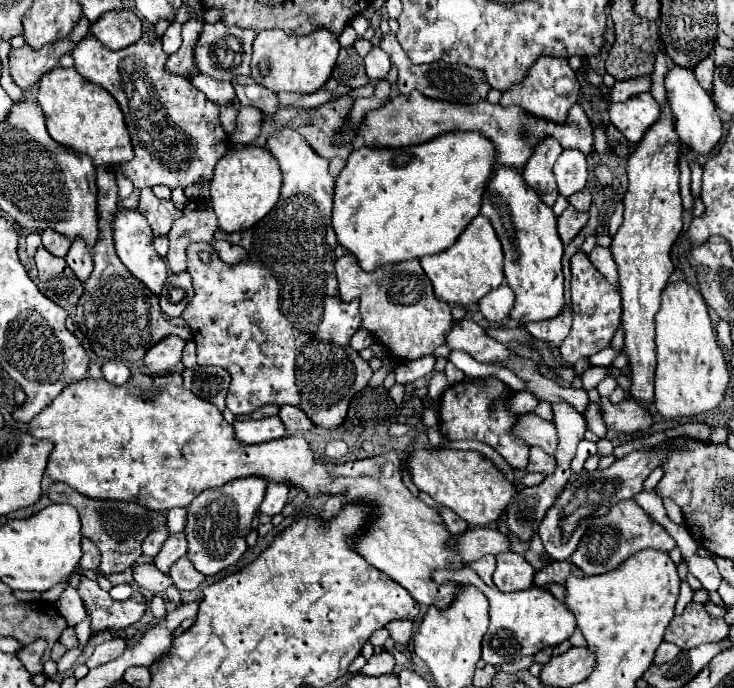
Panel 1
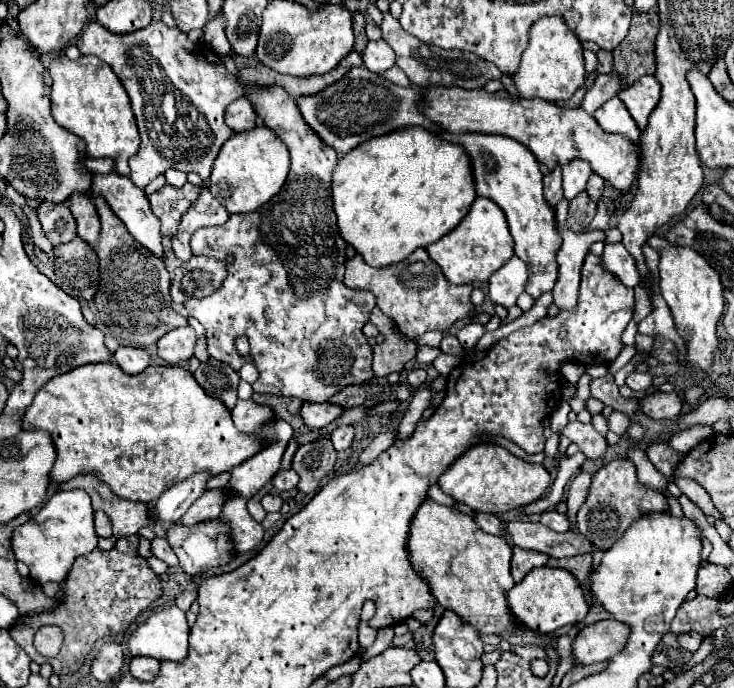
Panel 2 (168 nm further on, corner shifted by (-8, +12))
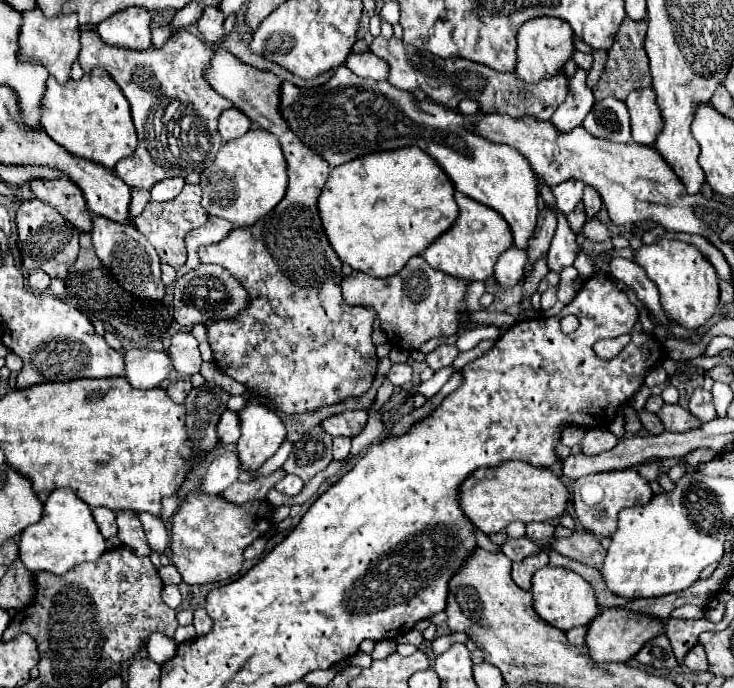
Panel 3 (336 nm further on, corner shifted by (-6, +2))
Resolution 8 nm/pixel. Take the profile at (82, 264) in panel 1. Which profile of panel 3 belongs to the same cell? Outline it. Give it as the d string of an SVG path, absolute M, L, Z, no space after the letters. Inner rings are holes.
M70 178L32 180L30 188L38 200L56 208L80 232L92 232L92 214L86 210L82 190Z

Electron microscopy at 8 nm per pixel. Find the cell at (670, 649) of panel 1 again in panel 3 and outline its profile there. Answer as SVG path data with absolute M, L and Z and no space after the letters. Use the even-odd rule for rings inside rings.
M696 644L684 658L684 666L694 670L694 672L702 672L708 670L708 660L706 660L706 652L702 644Z

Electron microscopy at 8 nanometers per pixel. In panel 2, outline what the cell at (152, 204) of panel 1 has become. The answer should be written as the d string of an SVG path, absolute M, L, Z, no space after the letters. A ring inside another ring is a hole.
M186 182L182 188L174 186L164 186L156 190L154 194L148 196L150 208L154 216L160 220L162 236L166 238L176 238L178 234L178 224L182 214L190 208L192 202L196 202L196 196L200 196L200 186Z

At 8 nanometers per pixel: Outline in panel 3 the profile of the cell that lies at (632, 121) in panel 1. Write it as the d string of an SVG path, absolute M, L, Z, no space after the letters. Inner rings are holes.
M652 88L634 90L626 98L626 106L630 112L630 124L632 124L632 138L638 144L652 146L656 136L662 130L662 118L656 106L656 94Z

